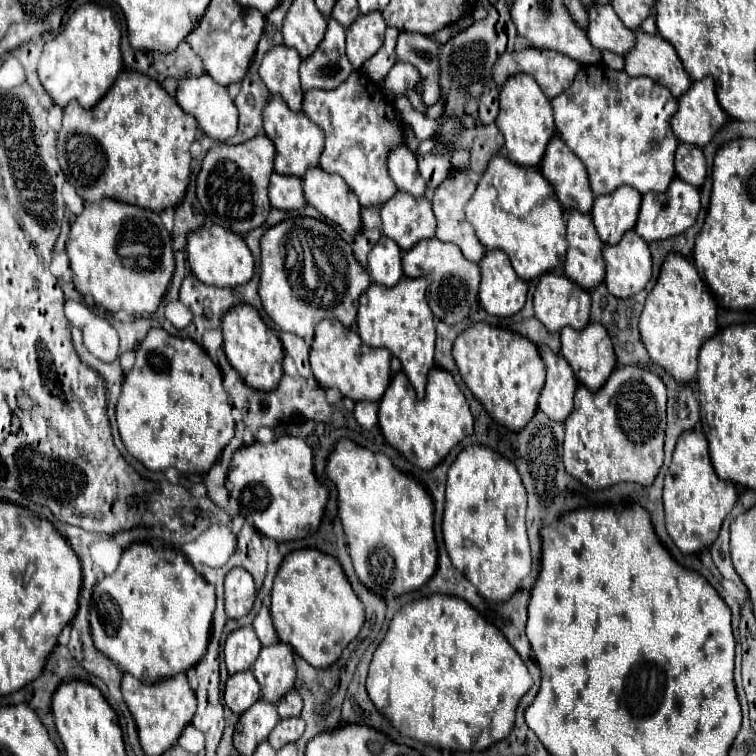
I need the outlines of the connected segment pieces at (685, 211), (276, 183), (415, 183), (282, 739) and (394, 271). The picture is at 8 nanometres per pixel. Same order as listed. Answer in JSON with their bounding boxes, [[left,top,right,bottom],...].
[[635,179,701,243],[269,173,305,211],[387,145,425,197],[269,717,305,749],[369,235,403,287]]

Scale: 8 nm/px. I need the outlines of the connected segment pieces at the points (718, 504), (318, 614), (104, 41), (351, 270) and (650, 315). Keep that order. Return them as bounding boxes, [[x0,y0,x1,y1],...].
[[663,431,737,553],[271,549,365,669],[37,3,121,109],[259,217,369,341],[639,253,717,383]]

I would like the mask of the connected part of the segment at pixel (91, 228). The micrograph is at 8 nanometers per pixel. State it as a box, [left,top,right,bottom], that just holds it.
[67,199,175,317]

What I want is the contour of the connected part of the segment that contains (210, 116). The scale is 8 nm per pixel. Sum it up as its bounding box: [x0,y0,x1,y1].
[175,75,237,141]

